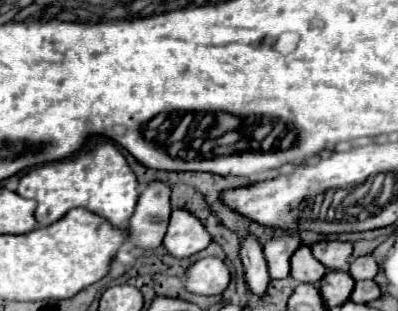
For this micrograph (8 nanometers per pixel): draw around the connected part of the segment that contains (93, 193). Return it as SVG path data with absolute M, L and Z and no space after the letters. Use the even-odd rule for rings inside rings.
M103 141L87 153L79 153L75 159L53 161L31 169L19 179L17 193L37 201L35 219L39 225L55 223L73 207L85 207L97 215L103 215L113 225L123 225L133 215L135 203L139 199L135 173L127 165L123 153L111 141Z

